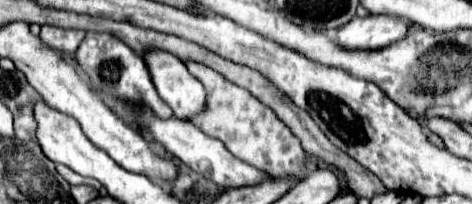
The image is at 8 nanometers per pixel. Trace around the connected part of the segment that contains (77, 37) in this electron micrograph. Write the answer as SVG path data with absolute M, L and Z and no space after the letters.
M44 25L40 29L40 39L56 49L56 51L62 51L62 53L74 53L78 49L78 45L82 43L84 39L84 31L78 31L78 29L60 29L60 27L52 27L52 25Z

